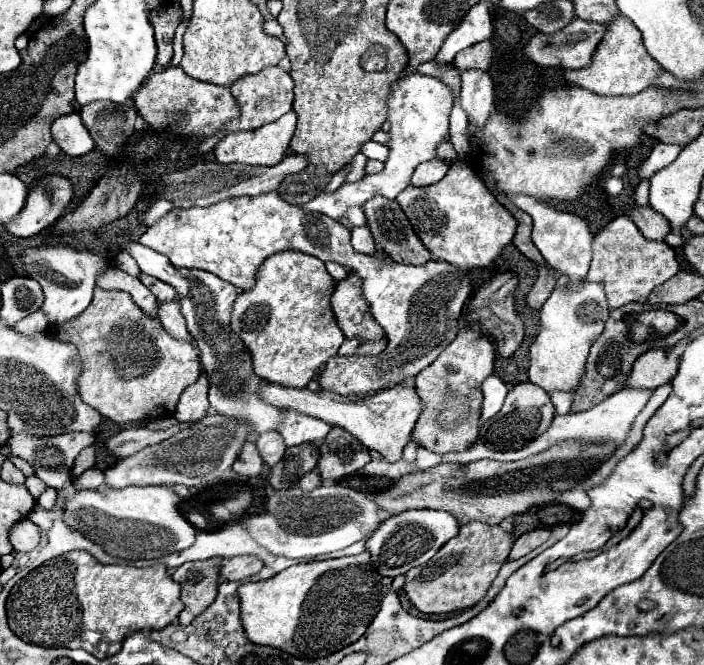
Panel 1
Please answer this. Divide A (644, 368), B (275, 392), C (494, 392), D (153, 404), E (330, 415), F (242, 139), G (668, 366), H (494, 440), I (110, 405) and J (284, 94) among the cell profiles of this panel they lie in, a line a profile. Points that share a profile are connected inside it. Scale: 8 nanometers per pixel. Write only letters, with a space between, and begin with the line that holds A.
A G
B E
C
D I
F
H
J

